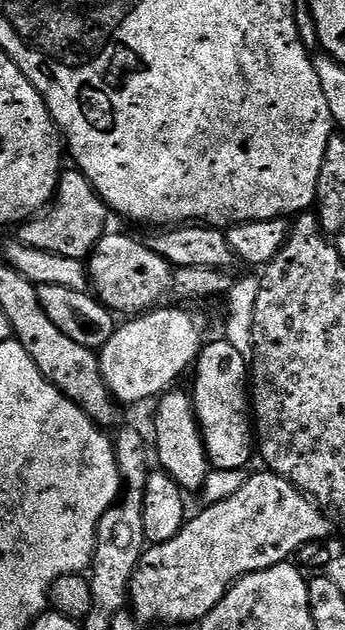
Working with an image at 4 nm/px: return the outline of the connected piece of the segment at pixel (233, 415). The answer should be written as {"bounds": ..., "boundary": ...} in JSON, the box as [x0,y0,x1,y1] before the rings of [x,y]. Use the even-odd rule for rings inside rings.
{"bounds":[194,339,253,470],"boundary":[[[225,339],[204,344],[194,366],[194,411],[202,430],[207,458],[216,469],[246,470],[253,457],[253,409],[245,403],[249,361]]]}

